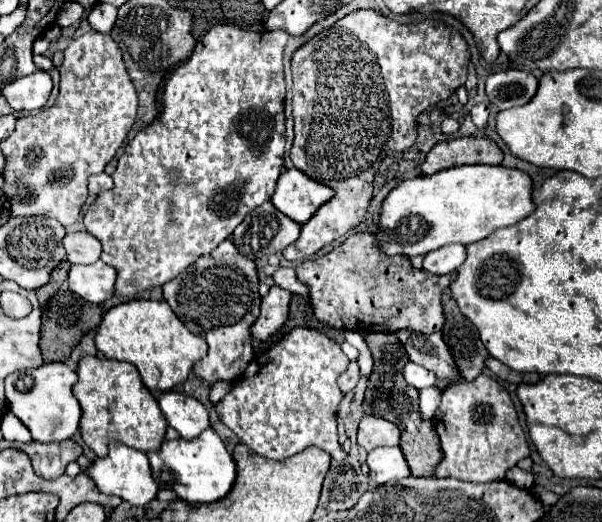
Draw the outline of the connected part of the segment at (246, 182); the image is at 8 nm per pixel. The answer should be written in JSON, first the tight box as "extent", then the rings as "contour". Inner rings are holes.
{"extent":[85,23,287,297],"contour":[[[217,23],[211,27],[195,45],[193,55],[177,67],[177,71],[171,75],[171,79],[165,85],[163,91],[163,113],[141,133],[135,135],[135,139],[125,147],[125,153],[119,157],[117,171],[113,173],[115,187],[109,193],[101,193],[97,201],[89,207],[85,213],[85,229],[97,237],[103,245],[101,261],[109,263],[117,269],[117,285],[115,295],[131,297],[139,291],[153,289],[159,285],[165,285],[177,273],[185,271],[189,265],[193,265],[201,255],[211,253],[221,241],[225,241],[233,229],[245,219],[249,211],[253,211],[257,205],[271,199],[275,191],[275,183],[283,171],[283,151],[285,151],[285,115],[283,115],[283,101],[285,101],[285,79],[283,79],[283,49],[287,43],[287,33],[283,29],[275,31],[249,31],[241,29],[231,23]]]}

